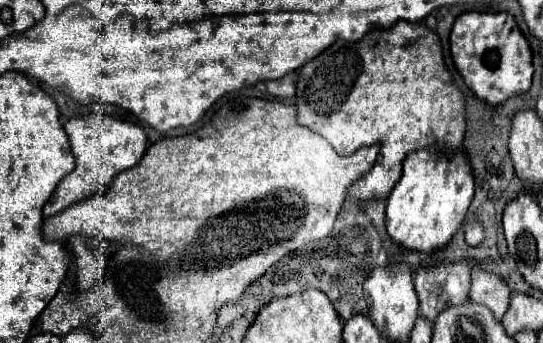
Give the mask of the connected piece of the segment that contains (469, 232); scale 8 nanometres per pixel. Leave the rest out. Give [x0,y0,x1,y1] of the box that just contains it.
[466,220,484,244]

